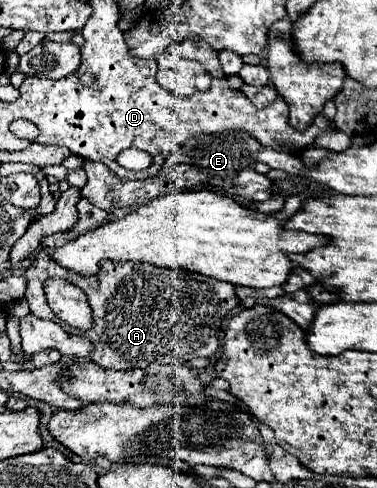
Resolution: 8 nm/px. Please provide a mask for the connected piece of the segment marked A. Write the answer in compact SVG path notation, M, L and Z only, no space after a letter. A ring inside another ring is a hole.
M85 197L79 199L77 209L79 221L65 233L45 237L33 267L25 273L29 281L25 299L31 307L31 313L39 319L59 321L47 305L43 285L51 277L61 277L65 281L77 283L77 287L81 287L89 297L89 305L93 309L93 325L89 331L79 331L79 335L87 335L87 339L95 345L91 361L95 361L103 369L147 367L149 363L181 365L193 357L215 355L219 349L223 319L229 311L239 307L235 287L231 283L209 279L199 273L189 273L183 269L157 269L151 265L145 267L143 263L139 265L105 261L101 263L101 271L97 277L75 275L73 271L53 263L49 259L49 253L69 239L75 239L75 235L99 227L109 217L107 211L97 209Z

